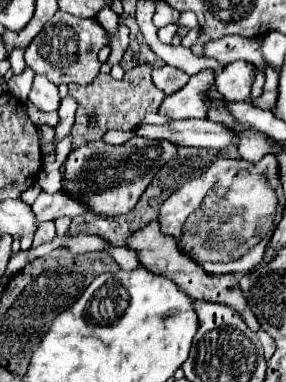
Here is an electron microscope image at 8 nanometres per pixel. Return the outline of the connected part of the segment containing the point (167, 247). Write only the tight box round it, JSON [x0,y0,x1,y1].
[128,222,246,314]

